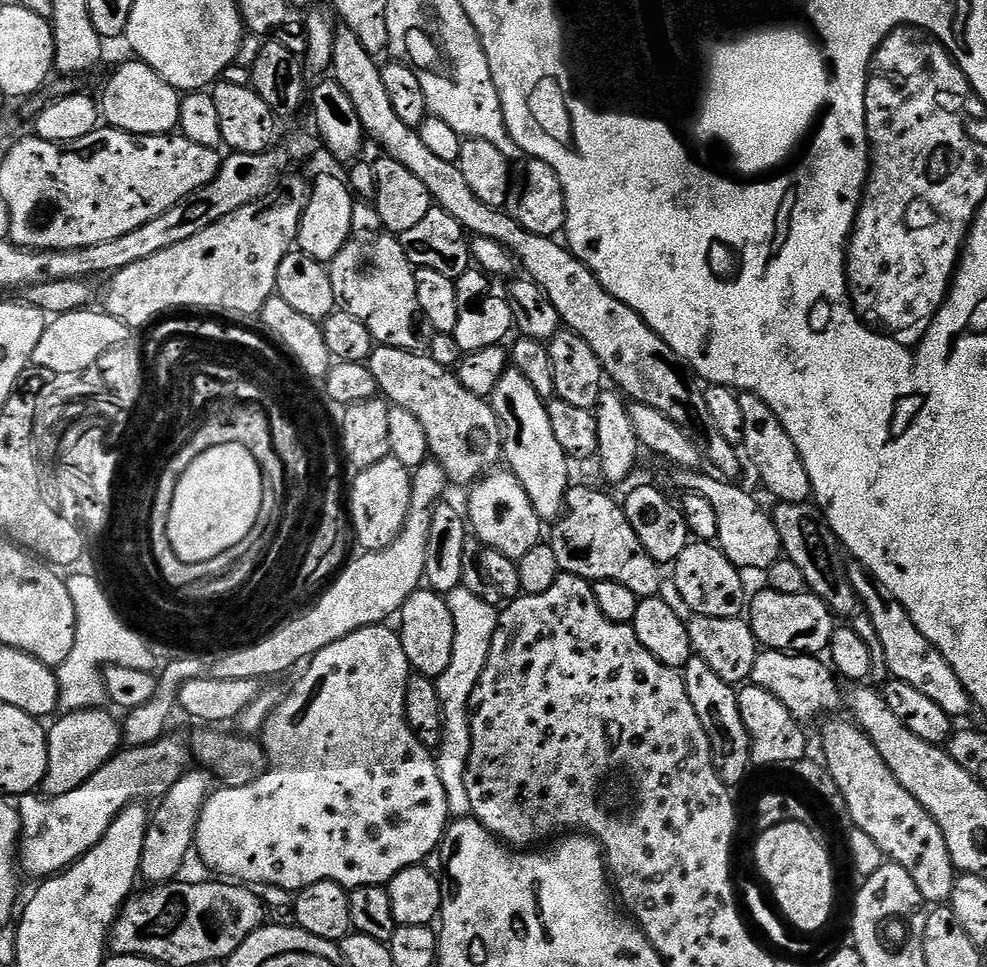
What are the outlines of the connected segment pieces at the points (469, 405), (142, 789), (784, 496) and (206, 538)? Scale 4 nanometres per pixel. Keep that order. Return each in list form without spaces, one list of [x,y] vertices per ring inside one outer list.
[[[383,346],[373,347],[372,354],[366,363],[374,374],[377,389],[395,407],[410,410],[410,414],[414,414],[414,418],[422,422],[422,430],[426,430],[426,442],[431,459],[444,468],[447,479],[453,485],[454,483],[471,485],[501,463],[500,423],[491,403],[483,396],[470,394],[470,390],[460,385],[460,379],[455,371],[438,366],[438,362],[434,362],[434,358],[427,354]]]
[[[168,734],[157,744],[144,744],[141,748],[125,747],[107,760],[82,786],[70,790],[70,794],[51,798],[40,794],[25,795],[18,804],[22,825],[18,860],[23,875],[25,872],[28,876],[39,878],[55,876],[81,860],[104,837],[116,815],[124,808],[147,801],[147,796],[165,796],[174,782],[183,778],[189,767],[188,760],[190,764],[189,745]]]
[[[752,392],[739,393],[738,406],[742,409],[743,455],[760,475],[760,480],[764,483],[765,490],[773,496],[773,501],[781,504],[809,503],[812,496],[810,474],[806,474],[798,446],[794,446],[790,434],[786,434],[786,426],[778,422],[778,414],[774,414],[774,410],[770,410],[770,406],[766,406],[766,402],[762,402],[762,398]]]
[[[214,444],[210,450],[206,450],[198,458],[194,458],[192,465],[180,475],[180,481],[176,483],[174,498],[172,499],[170,514],[168,515],[168,537],[170,538],[170,546],[174,550],[174,554],[182,562],[187,564],[210,562],[210,558],[218,558],[218,554],[232,552],[238,546],[238,542],[242,542],[242,538],[246,538],[246,534],[250,534],[250,530],[254,530],[254,522],[258,522],[258,510],[262,510],[262,474],[258,470],[256,457],[257,453],[252,448],[247,448],[246,446]]]

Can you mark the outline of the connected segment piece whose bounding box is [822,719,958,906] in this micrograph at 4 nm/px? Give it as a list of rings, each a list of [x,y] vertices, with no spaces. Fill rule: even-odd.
[[[832,720],[825,726],[822,760],[828,773],[834,778],[834,782],[838,782],[838,790],[842,790],[842,798],[846,798],[848,820],[858,830],[862,830],[862,834],[870,834],[870,838],[878,842],[878,850],[882,850],[891,863],[902,866],[906,874],[914,878],[914,886],[918,886],[925,902],[932,906],[940,906],[951,901],[958,869],[952,864],[950,850],[946,846],[946,838],[938,822],[934,822],[932,815],[920,805],[918,798],[914,798],[914,794],[910,794],[910,790],[906,790],[896,781],[890,766],[882,762],[882,754],[874,750],[874,742],[870,742],[870,738],[864,731],[856,727],[855,723],[845,720]]]

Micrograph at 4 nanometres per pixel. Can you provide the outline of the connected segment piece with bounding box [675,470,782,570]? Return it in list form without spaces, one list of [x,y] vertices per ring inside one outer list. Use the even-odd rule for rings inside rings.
[[[680,470],[675,474],[677,475],[676,484],[680,487],[680,490],[702,494],[702,498],[706,498],[706,502],[710,502],[710,506],[714,506],[714,514],[718,516],[718,534],[716,535],[718,547],[720,551],[726,554],[726,558],[730,558],[732,564],[741,570],[747,570],[747,568],[766,570],[770,566],[774,566],[776,560],[781,559],[782,549],[778,530],[774,526],[771,515],[760,509],[759,502],[746,489],[739,488],[736,482],[729,482],[719,475],[711,474],[712,476],[707,476],[704,470]]]

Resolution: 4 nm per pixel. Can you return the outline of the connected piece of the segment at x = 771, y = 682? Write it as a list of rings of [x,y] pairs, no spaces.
[[[761,651],[754,662],[750,680],[762,690],[770,690],[770,694],[774,694],[774,698],[778,698],[778,702],[782,702],[782,706],[786,706],[786,710],[790,710],[790,714],[794,714],[794,718],[801,722],[812,720],[823,712],[832,712],[842,704],[842,692],[840,696],[833,669],[812,654]]]

